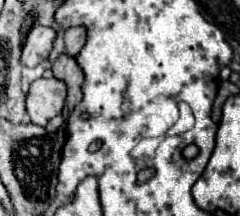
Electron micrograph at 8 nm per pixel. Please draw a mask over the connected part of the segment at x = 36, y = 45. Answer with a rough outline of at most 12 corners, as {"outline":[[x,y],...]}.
{"outline":[[32,26],[20,62],[38,66],[52,50],[56,30]]}

